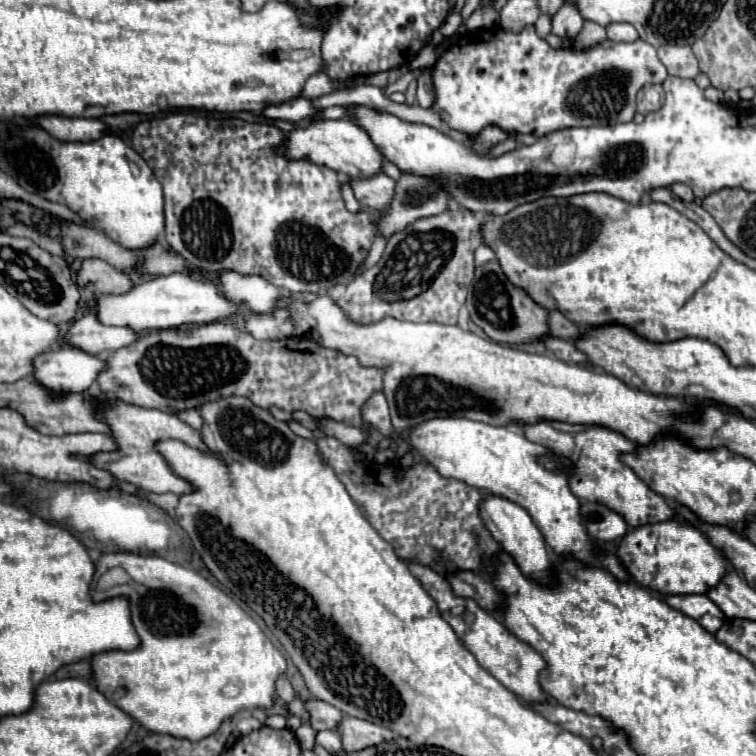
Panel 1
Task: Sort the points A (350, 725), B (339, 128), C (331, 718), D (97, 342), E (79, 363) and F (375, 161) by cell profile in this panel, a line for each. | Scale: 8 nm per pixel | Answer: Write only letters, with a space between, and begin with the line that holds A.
A
B F
C
D
E

